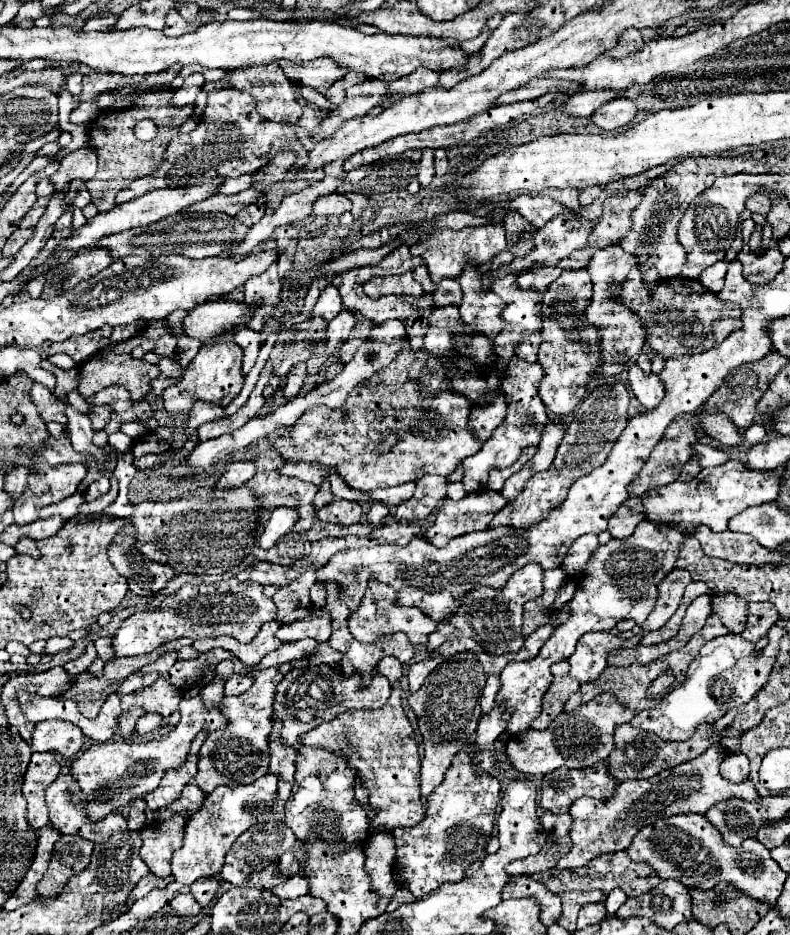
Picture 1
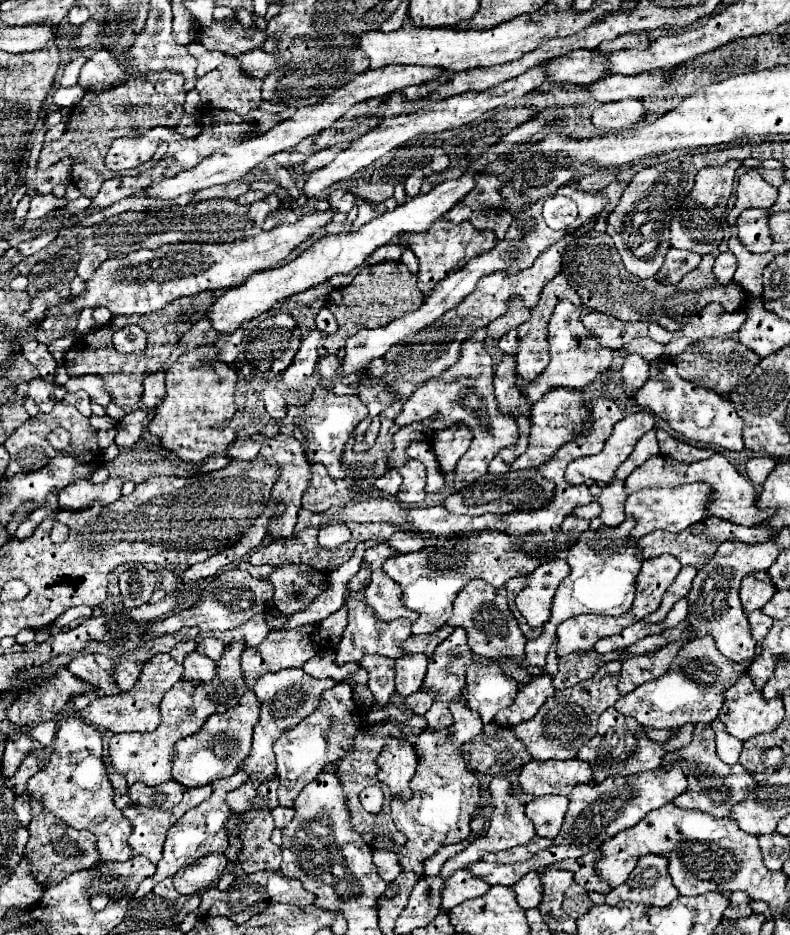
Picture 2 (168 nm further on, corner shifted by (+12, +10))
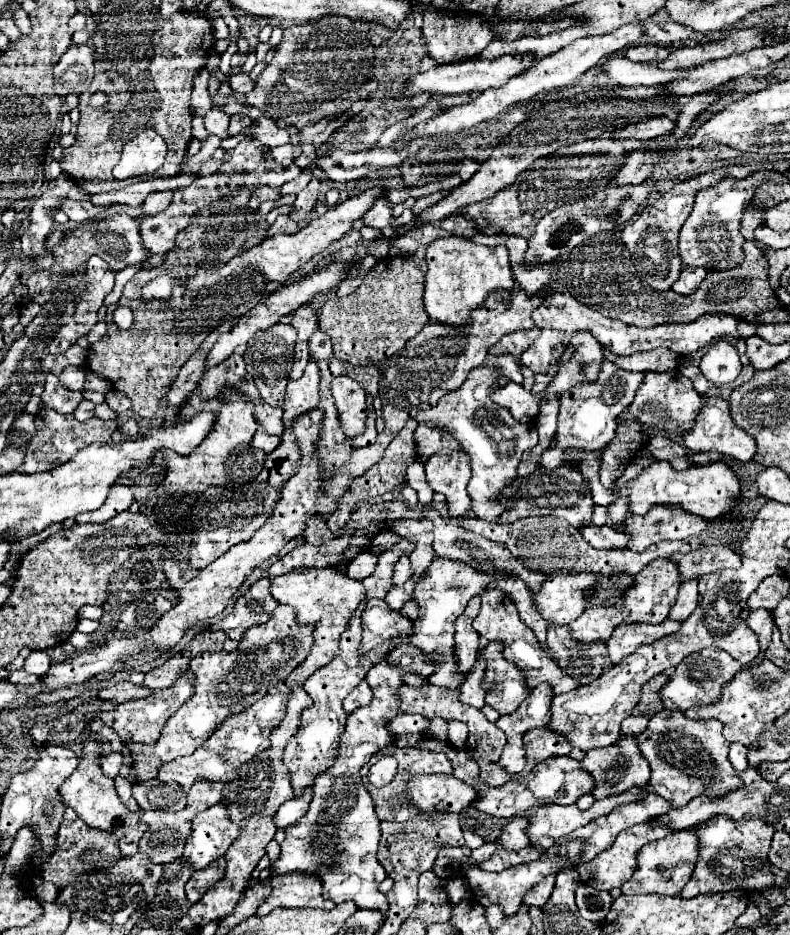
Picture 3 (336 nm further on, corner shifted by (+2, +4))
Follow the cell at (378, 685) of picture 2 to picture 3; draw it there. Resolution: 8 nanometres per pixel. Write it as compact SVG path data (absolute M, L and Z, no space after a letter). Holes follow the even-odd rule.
M386 658L378 664L372 666L372 670L366 676L372 692L374 692L374 700L370 706L366 708L358 708L348 716L346 722L346 730L340 738L340 748L338 748L338 756L332 768L328 768L326 772L322 772L314 786L312 786L312 802L310 808L306 812L304 818L300 818L294 826L286 828L286 840L282 842L282 852L280 858L274 862L272 866L272 876L274 874L286 874L286 872L302 872L302 874L318 874L318 878L322 878L322 896L330 898L334 904L342 904L346 900L352 900L358 908L366 908L366 910L382 910L384 918L388 914L386 910L386 894L382 894L378 890L378 884L388 876L384 866L376 860L376 850L378 850L378 842L380 842L380 826L378 826L378 816L374 812L374 804L370 794L366 792L366 788L362 786L362 778L360 778L360 768L364 764L368 764L368 760L372 758L372 754L376 754L378 750L382 750L384 746L390 744L392 736L386 730L386 722L390 718L396 718L402 710L398 708L398 688L402 686L402 672L398 670L398 666L390 666L390 662L386 662Z

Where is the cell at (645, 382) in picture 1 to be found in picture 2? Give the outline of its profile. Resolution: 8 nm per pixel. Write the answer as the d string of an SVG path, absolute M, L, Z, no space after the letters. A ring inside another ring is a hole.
M656 362L650 364L650 380L636 392L636 402L642 408L652 410L656 416L668 422L668 426L682 434L688 440L704 442L704 444L716 444L726 450L736 450L740 452L744 448L742 442L742 420L732 408L732 402L726 400L724 396L718 396L710 388L700 388L692 382L682 380L676 374L676 366L670 362Z

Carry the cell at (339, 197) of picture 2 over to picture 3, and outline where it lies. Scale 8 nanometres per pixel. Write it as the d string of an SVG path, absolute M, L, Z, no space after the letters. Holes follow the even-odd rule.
M378 198L378 202L374 202L374 206L364 214L362 220L364 224L374 226L374 228L386 228L392 224L392 210L386 200Z

